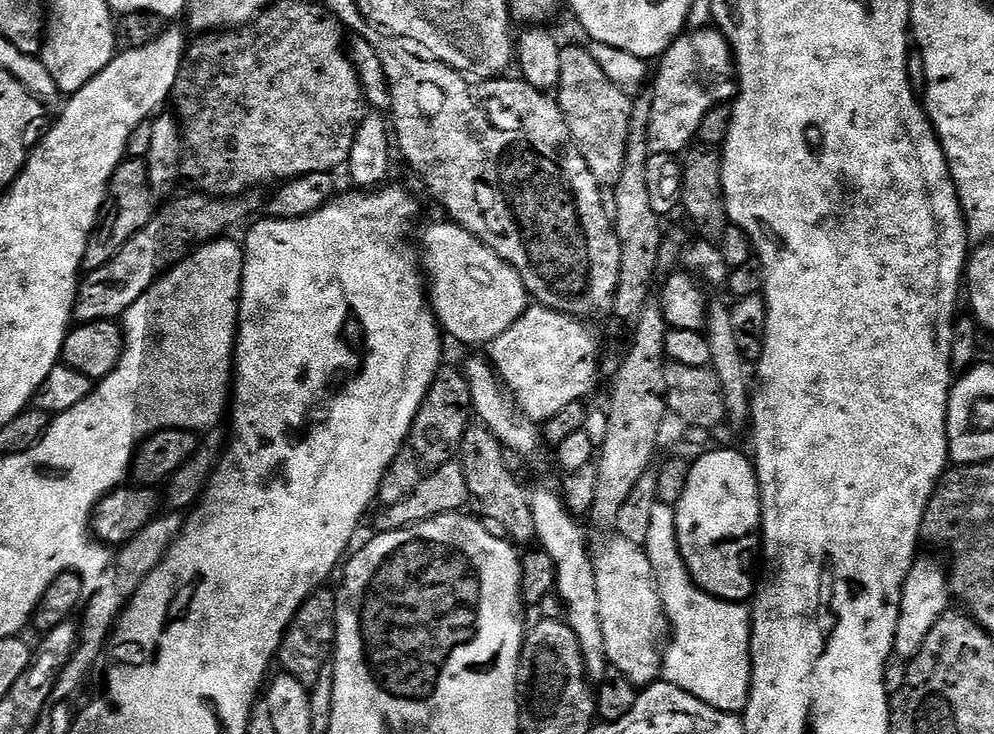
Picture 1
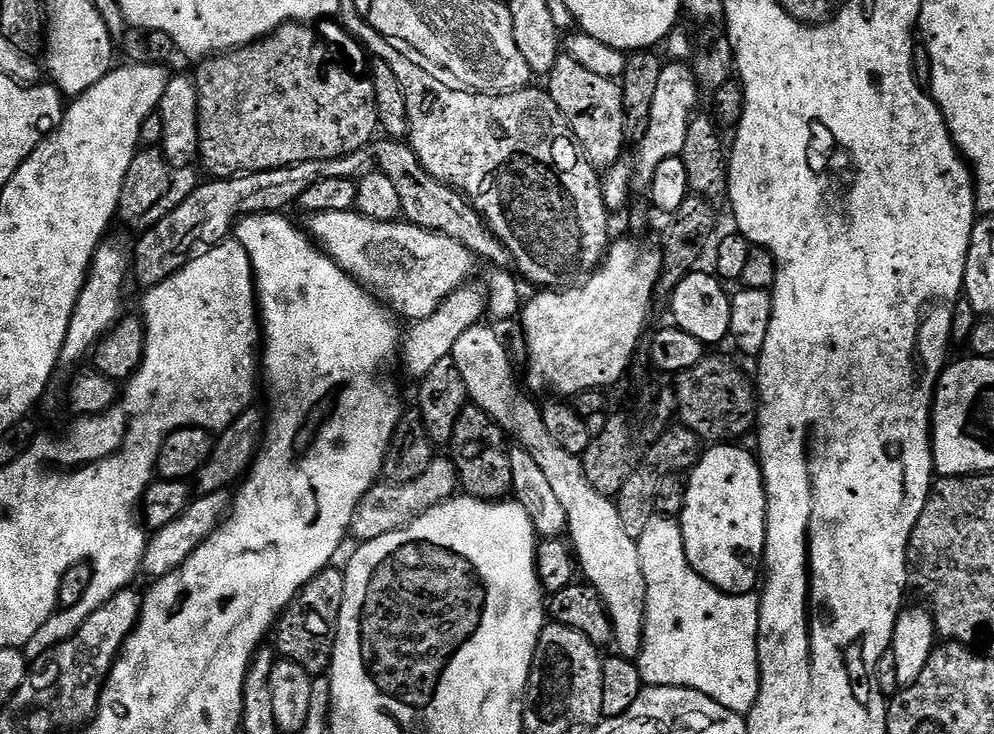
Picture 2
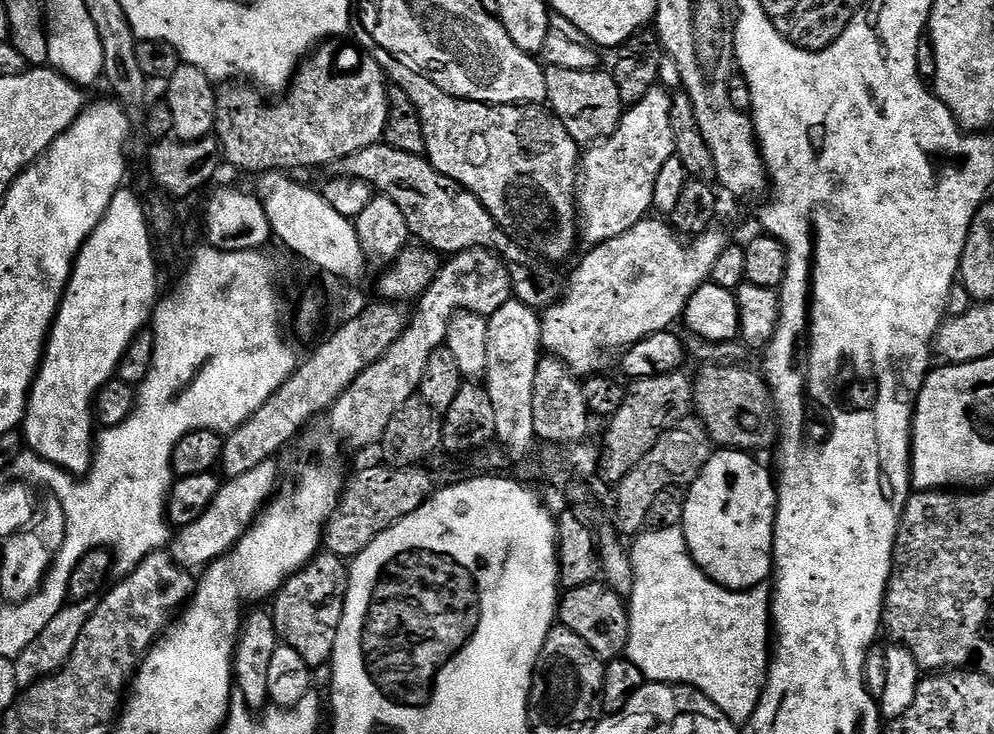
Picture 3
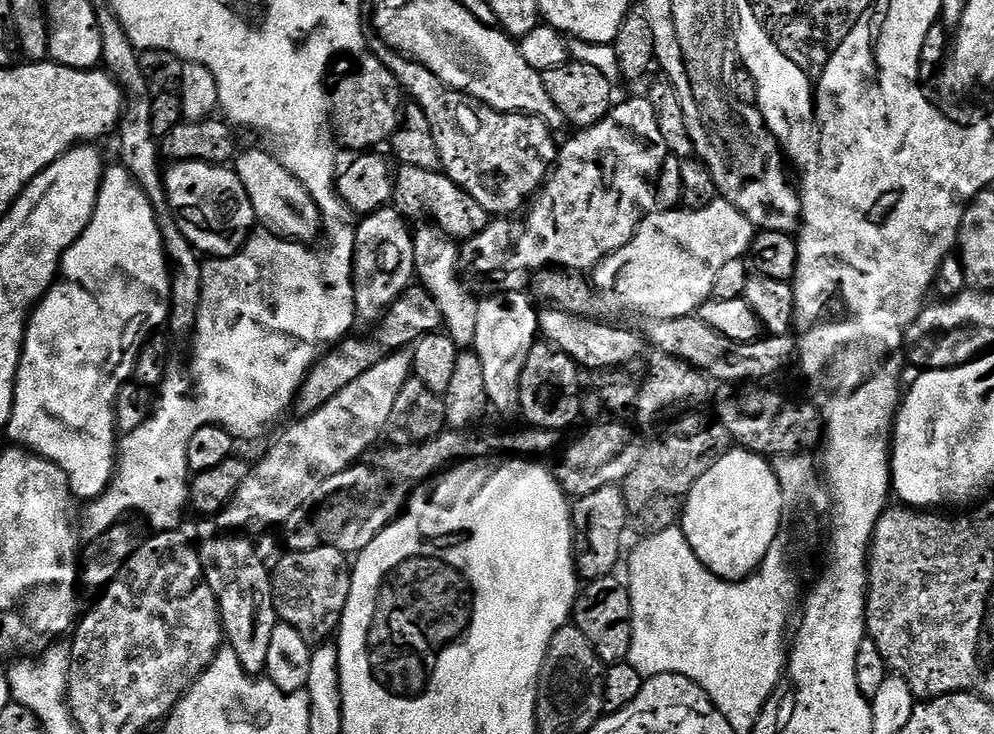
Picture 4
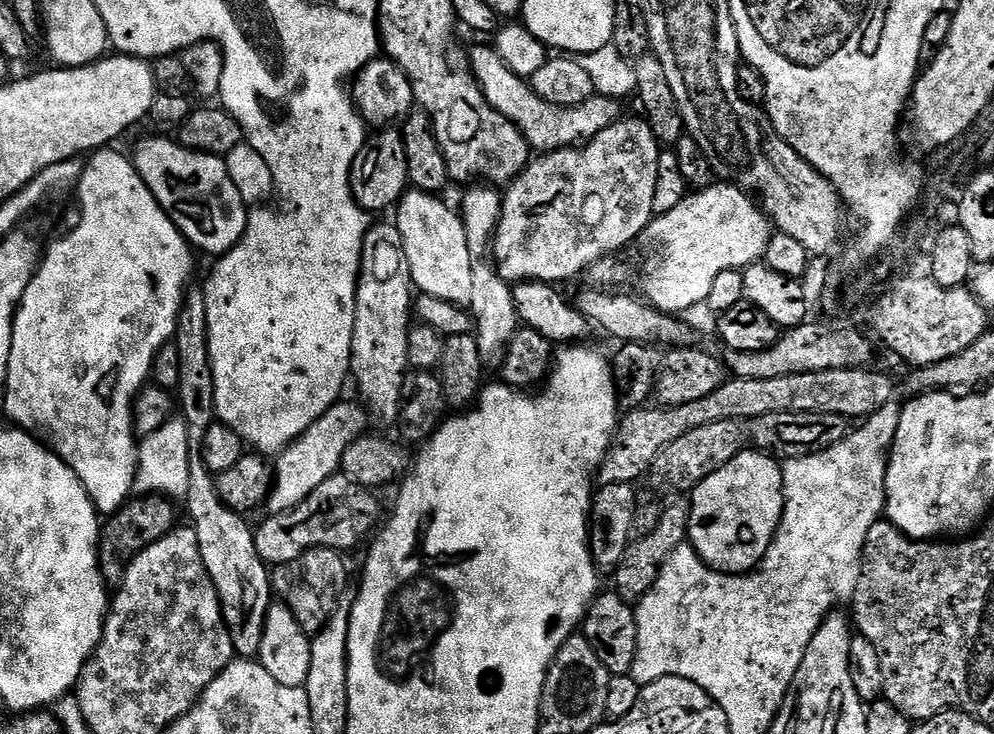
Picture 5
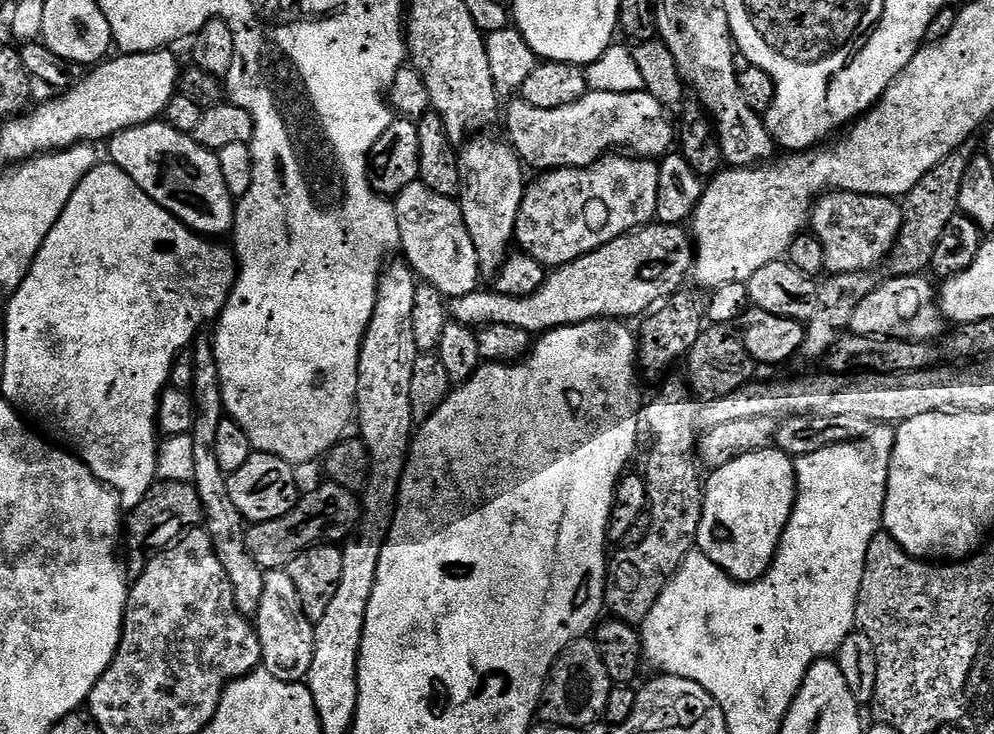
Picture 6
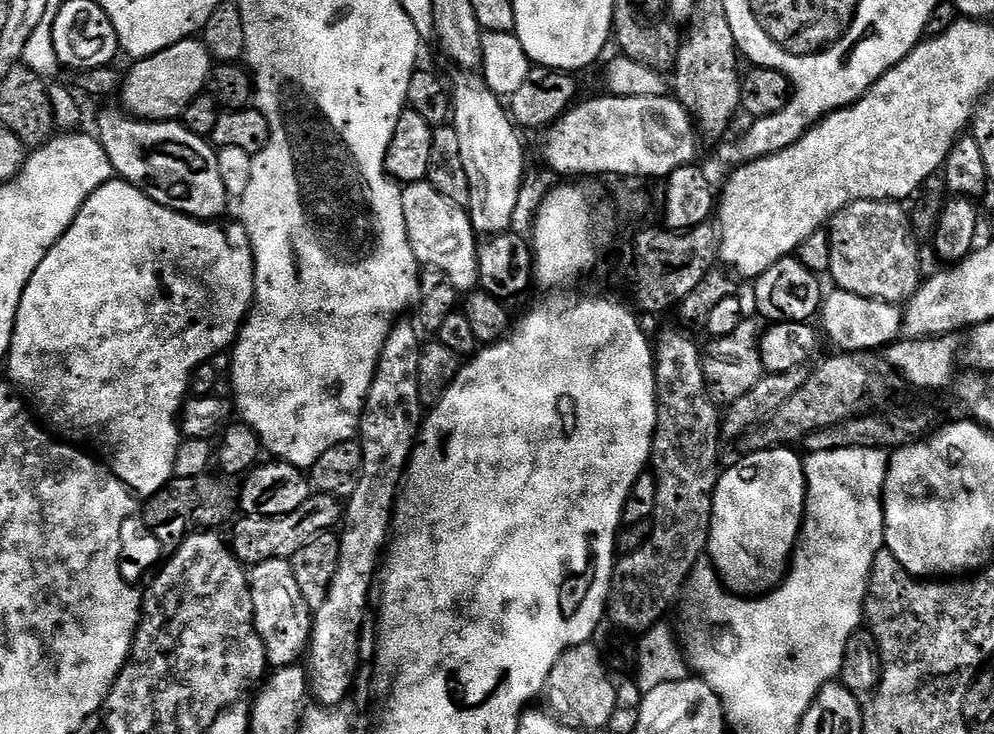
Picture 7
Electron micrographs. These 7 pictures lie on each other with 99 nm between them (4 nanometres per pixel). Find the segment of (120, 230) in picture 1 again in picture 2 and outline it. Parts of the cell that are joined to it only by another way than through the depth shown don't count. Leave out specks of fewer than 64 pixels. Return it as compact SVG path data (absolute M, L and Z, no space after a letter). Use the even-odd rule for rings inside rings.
M141 147L134 162L130 162L130 170L126 170L126 182L122 182L119 223L124 223L126 227L133 228L133 233L139 234L162 222L170 210L182 206L182 202L186 202L186 198L190 198L190 194L194 194L194 190L202 183L201 173L196 173L194 169L192 166L175 168L159 147Z

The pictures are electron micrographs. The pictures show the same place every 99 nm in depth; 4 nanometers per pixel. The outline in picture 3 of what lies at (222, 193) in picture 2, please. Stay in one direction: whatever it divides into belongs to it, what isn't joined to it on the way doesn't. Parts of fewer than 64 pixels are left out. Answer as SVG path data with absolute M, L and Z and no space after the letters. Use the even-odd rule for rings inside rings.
M386 143L366 146L366 150L358 150L358 154L350 154L330 165L332 176L349 176L362 178L379 195L390 198L398 210L402 210L402 218L406 218L409 237L416 236L423 247L437 253L455 254L485 248L504 259L510 270L512 294L528 308L543 310L554 306L564 295L565 277L555 272L555 267L526 251L517 240L506 234L498 222L454 178L446 178L424 156L405 154L402 150L394 150L394 146Z

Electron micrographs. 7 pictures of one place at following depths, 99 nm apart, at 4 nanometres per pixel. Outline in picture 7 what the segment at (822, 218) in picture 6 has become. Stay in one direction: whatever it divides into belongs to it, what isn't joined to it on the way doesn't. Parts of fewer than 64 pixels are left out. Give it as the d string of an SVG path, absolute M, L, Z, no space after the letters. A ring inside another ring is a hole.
M856 200L848 204L830 220L832 253L830 254L830 276L836 279L836 288L844 288L847 292L875 296L881 300L893 302L907 301L914 295L922 283L920 276L920 244L914 220L908 217L903 203L895 200Z

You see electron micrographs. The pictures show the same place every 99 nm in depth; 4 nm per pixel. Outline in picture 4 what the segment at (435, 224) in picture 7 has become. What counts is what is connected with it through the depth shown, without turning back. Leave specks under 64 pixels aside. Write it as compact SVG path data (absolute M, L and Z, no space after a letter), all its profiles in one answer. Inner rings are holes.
M420 226L414 232L414 254L416 276L422 287L434 298L434 302L438 302L438 310L442 310L446 335L456 343L457 348L471 349L478 330L478 300L477 297L472 297L471 290L460 281L462 261L457 241L451 236L444 235L435 226Z

